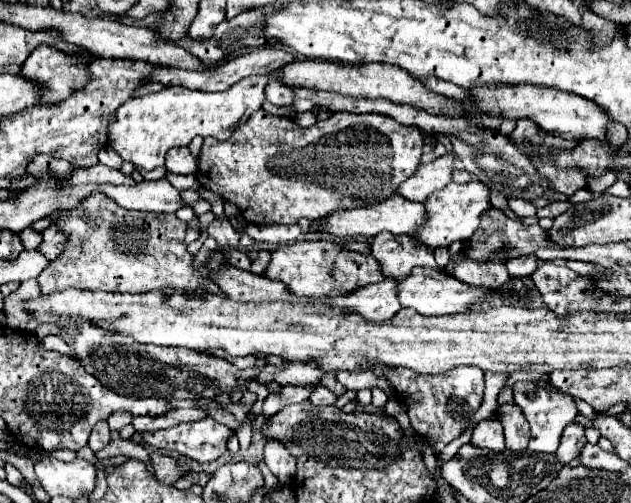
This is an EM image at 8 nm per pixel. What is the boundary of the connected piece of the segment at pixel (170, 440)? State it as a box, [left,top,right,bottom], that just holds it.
[142,417,230,463]

